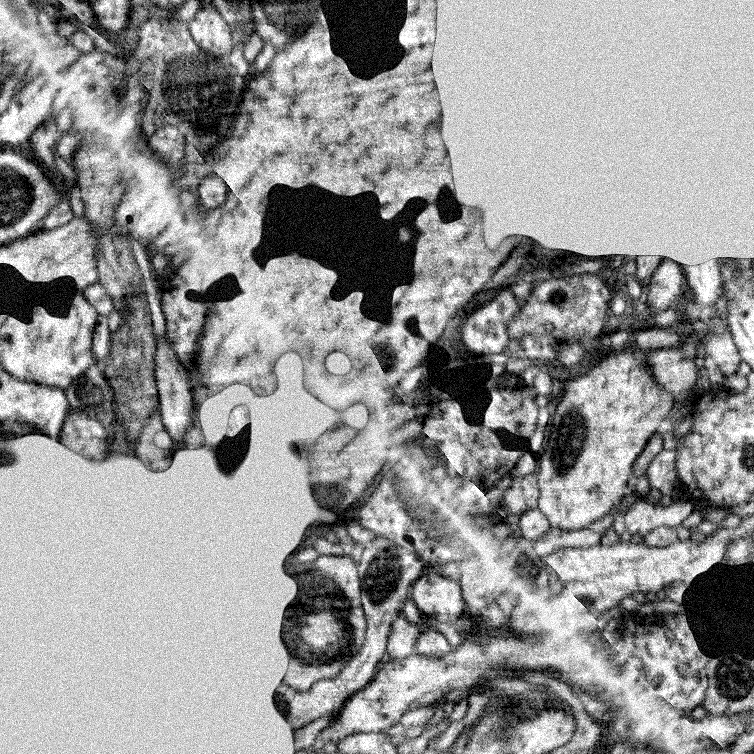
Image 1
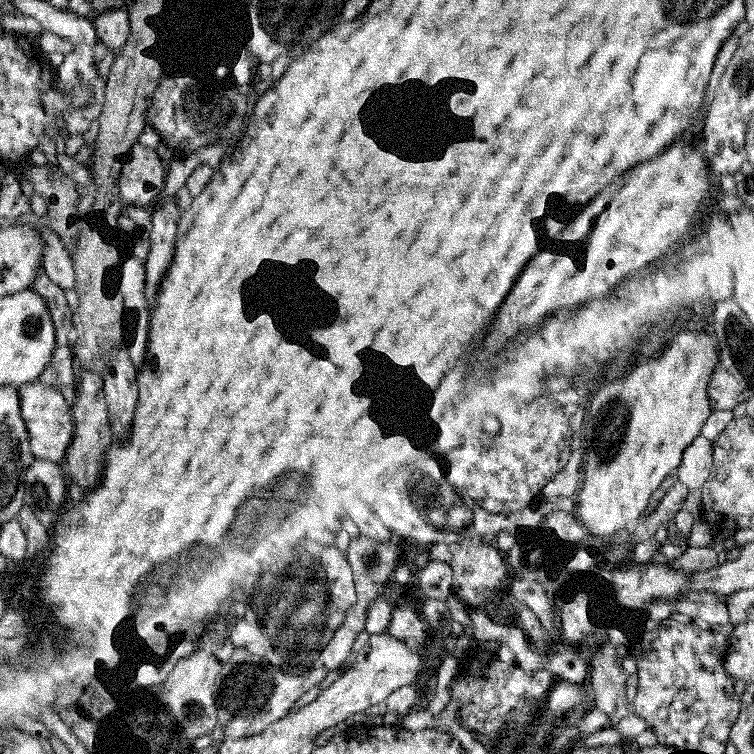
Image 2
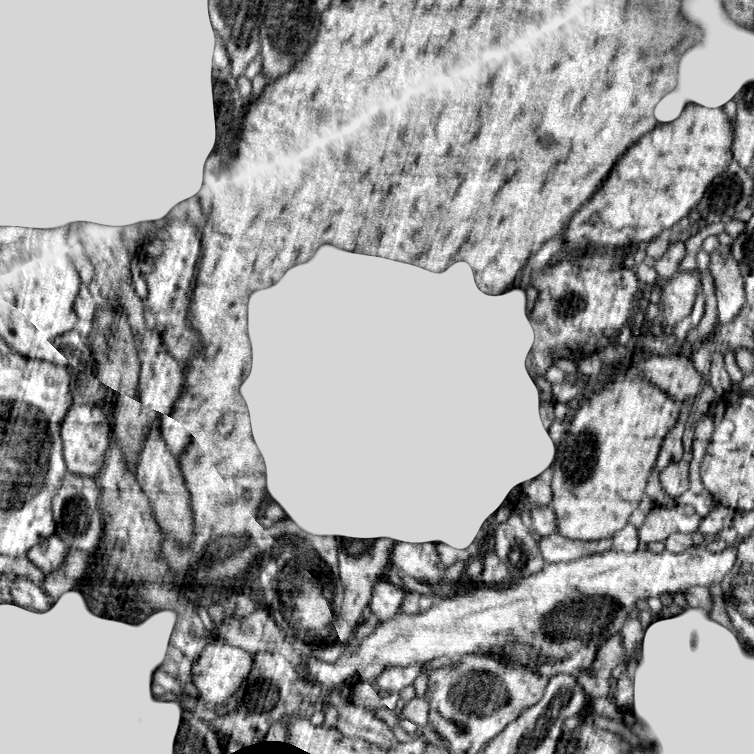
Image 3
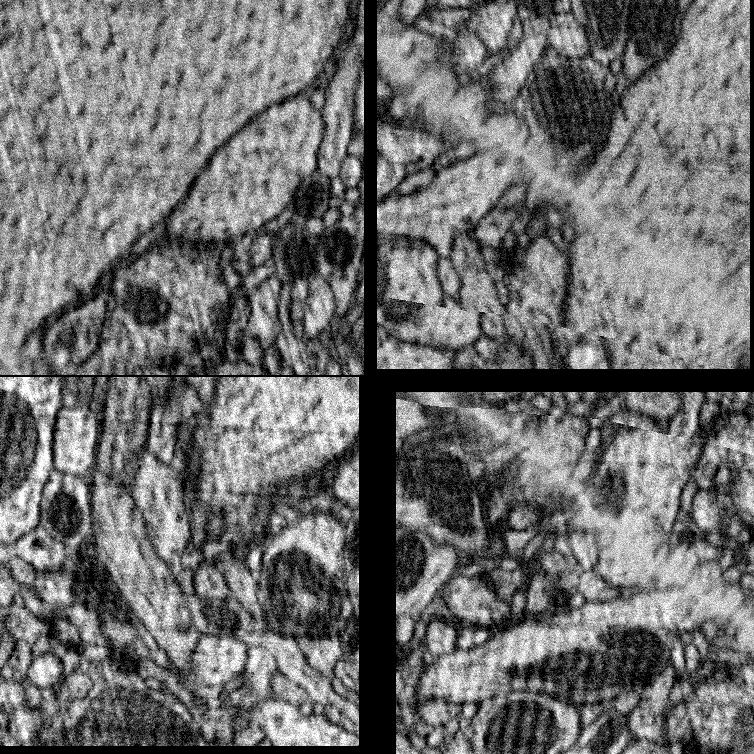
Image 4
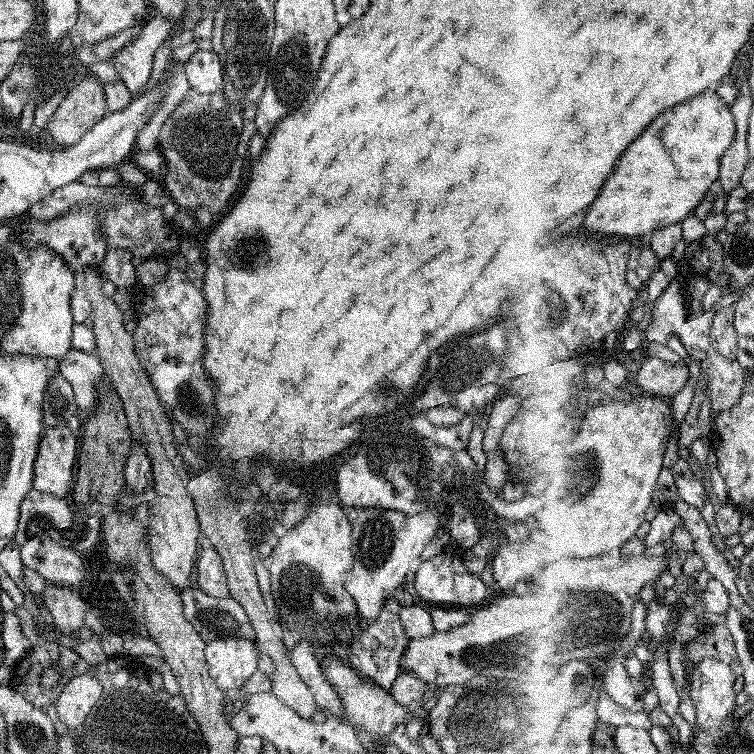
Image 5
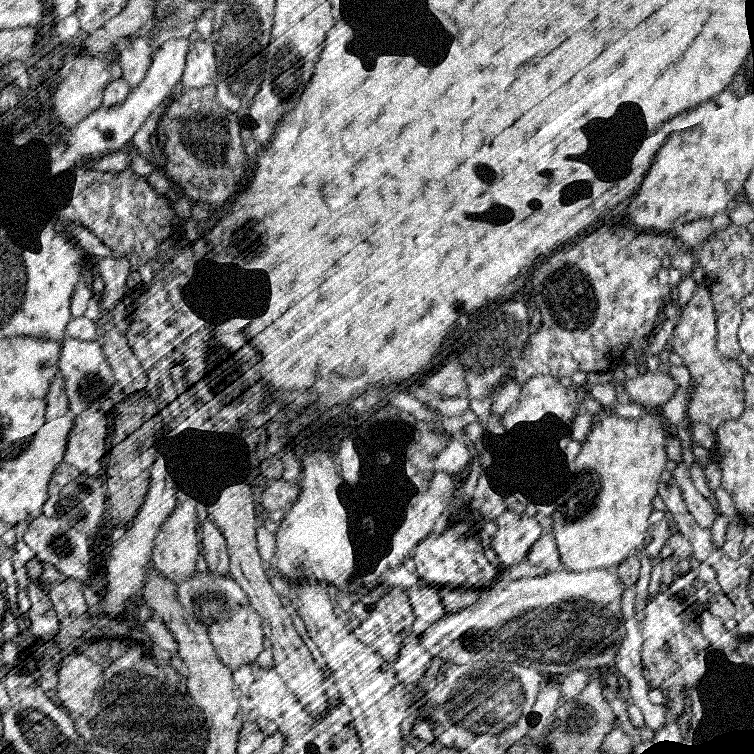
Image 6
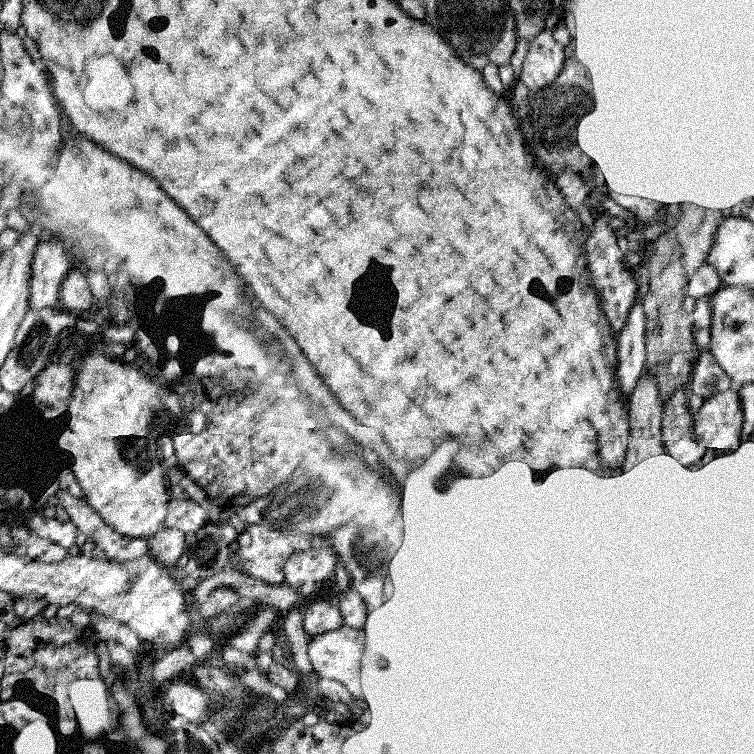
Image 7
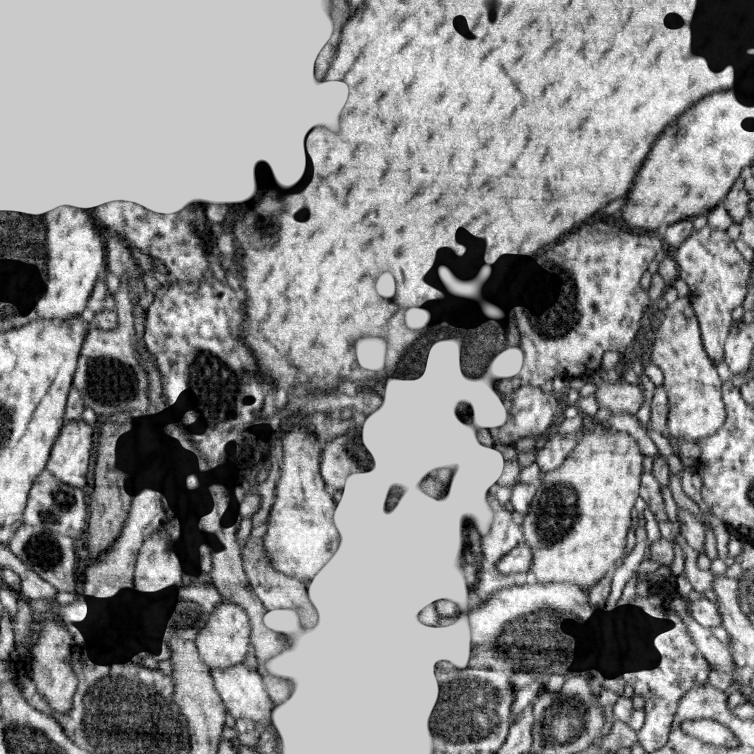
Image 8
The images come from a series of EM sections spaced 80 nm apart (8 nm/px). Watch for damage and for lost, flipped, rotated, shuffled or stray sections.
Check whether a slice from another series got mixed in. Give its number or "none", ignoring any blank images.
none

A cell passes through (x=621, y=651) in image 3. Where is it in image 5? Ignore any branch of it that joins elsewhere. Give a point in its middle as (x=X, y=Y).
(x=619, y=684)

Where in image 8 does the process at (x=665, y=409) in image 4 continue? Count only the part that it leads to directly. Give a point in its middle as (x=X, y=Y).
(x=619, y=398)

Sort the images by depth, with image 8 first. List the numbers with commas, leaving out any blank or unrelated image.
8, 6, 5, 4, 3, 1, 7, 2

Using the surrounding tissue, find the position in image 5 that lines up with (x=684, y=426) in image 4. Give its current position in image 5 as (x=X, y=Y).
(x=705, y=402)

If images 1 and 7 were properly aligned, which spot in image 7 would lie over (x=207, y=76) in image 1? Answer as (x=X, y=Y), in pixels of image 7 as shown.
(x=551, y=107)

